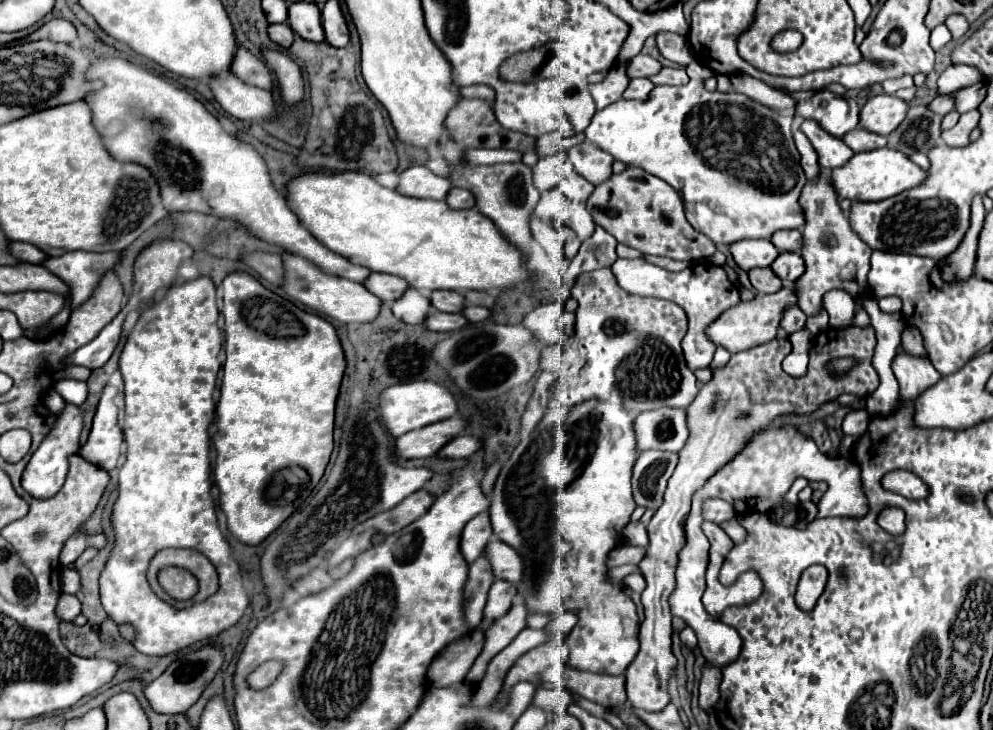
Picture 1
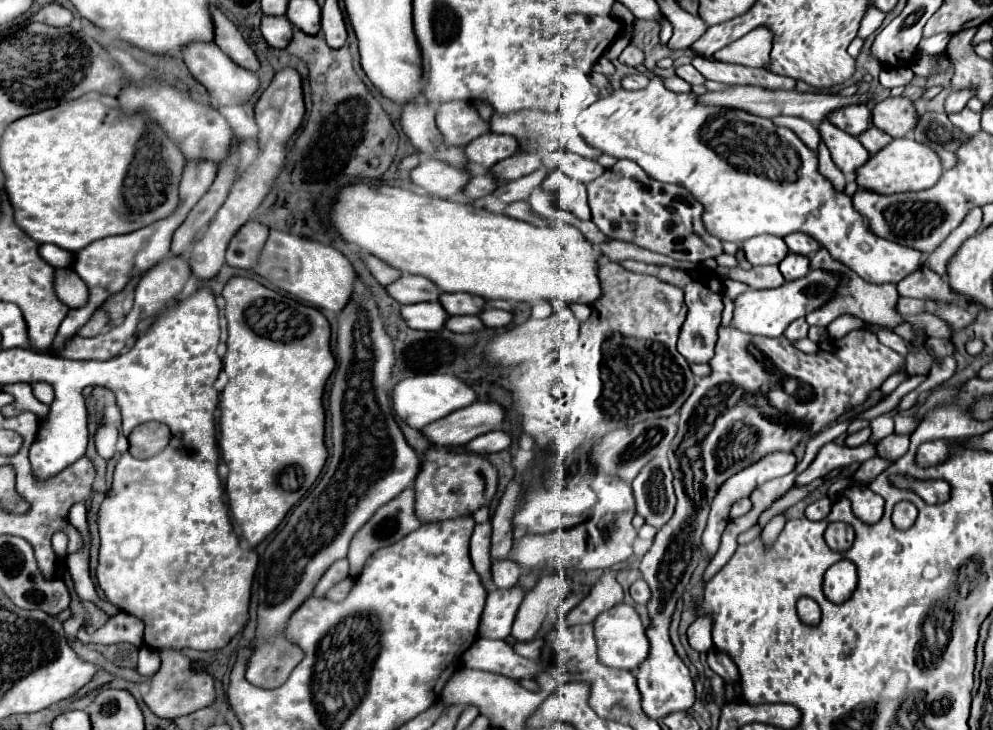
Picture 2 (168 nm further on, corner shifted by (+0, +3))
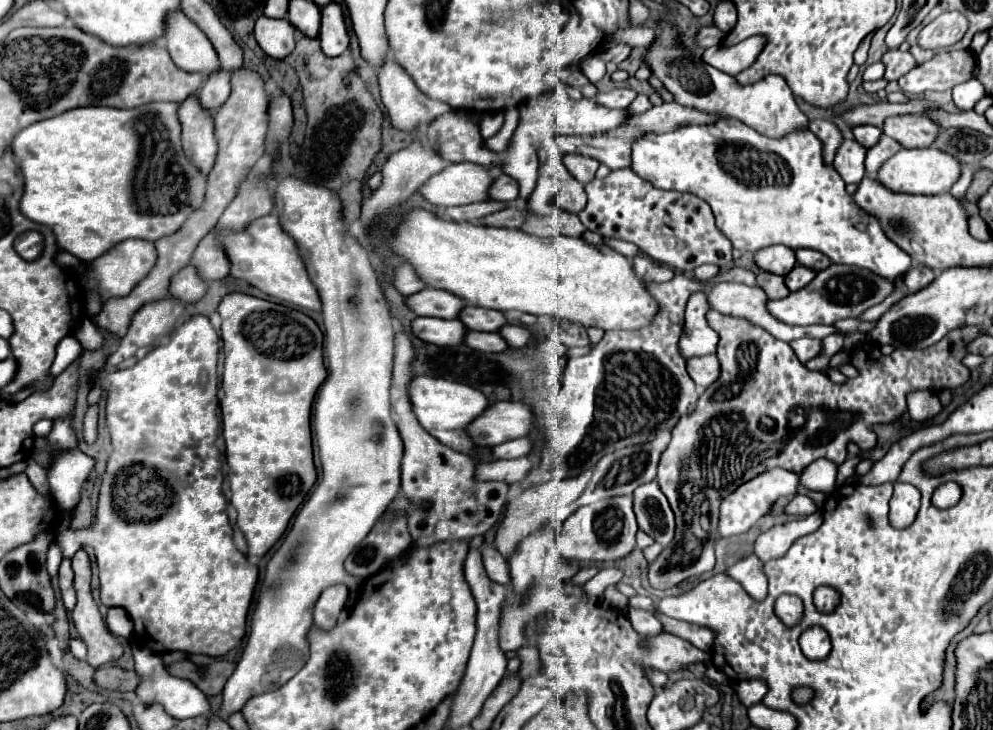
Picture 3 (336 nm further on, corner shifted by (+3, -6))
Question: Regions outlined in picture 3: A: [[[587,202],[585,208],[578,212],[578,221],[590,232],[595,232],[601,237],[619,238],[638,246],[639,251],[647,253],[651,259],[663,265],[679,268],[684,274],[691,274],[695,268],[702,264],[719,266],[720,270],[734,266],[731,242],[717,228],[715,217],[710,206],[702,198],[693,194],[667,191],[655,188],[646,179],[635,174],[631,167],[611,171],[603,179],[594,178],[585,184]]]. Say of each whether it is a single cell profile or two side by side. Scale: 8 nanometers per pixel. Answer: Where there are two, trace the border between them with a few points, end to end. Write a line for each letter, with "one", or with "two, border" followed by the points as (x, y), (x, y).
A: one

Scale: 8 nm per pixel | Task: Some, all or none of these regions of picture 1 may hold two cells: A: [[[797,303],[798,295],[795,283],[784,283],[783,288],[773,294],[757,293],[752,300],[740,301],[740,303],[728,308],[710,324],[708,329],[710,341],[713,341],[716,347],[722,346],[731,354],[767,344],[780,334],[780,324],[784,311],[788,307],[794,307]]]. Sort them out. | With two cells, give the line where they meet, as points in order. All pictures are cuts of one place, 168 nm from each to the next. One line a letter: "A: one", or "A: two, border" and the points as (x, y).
A: one

